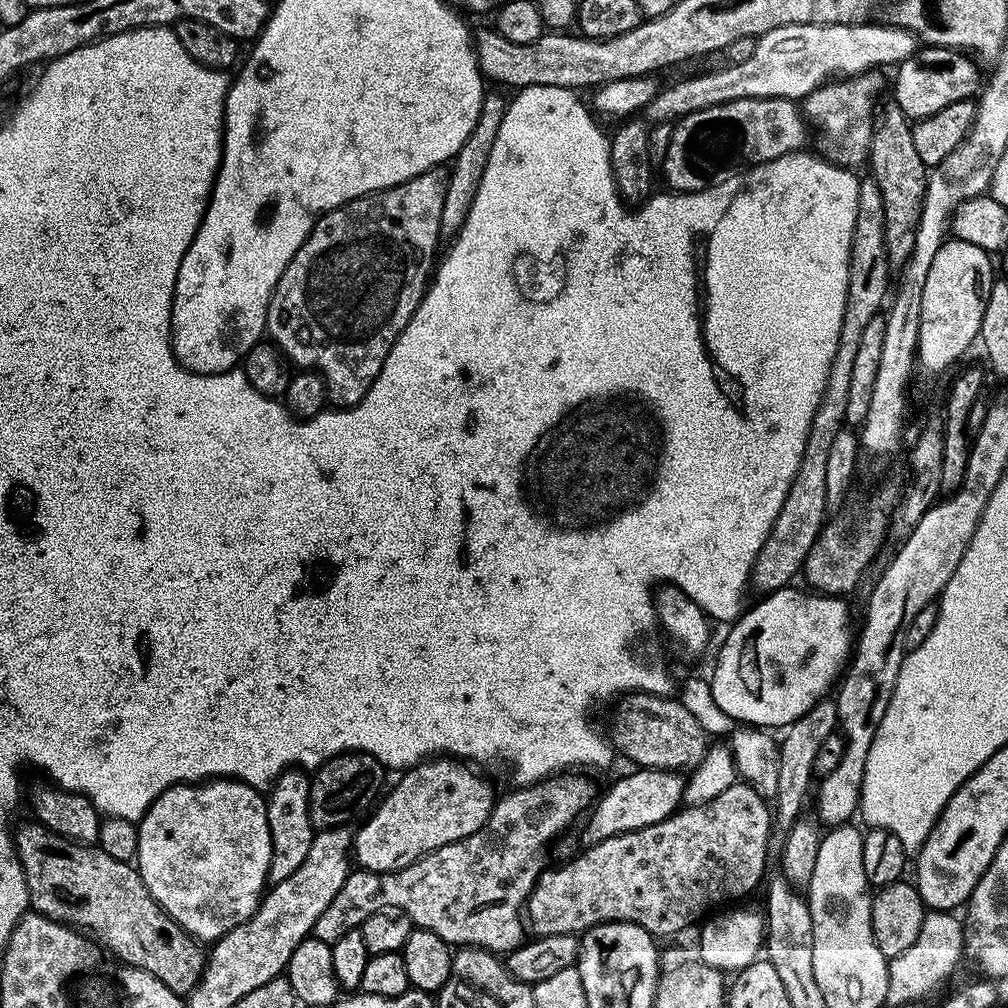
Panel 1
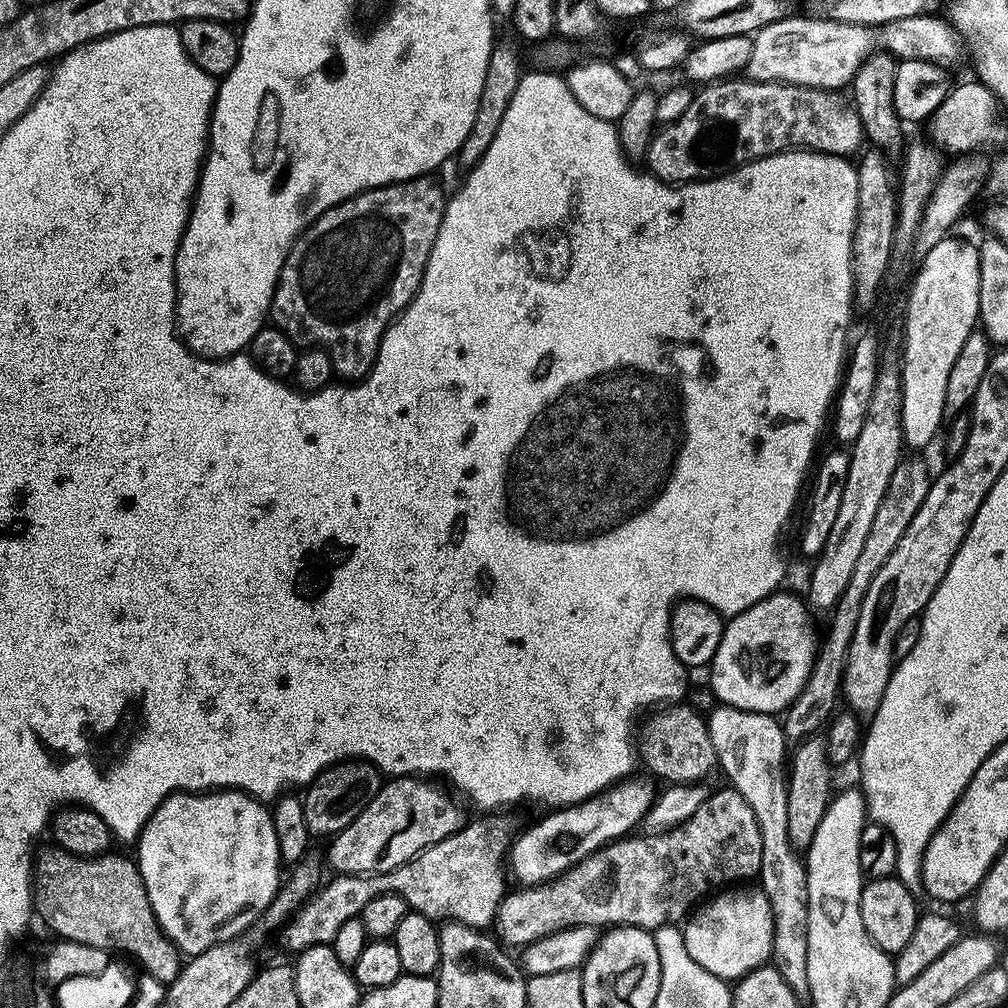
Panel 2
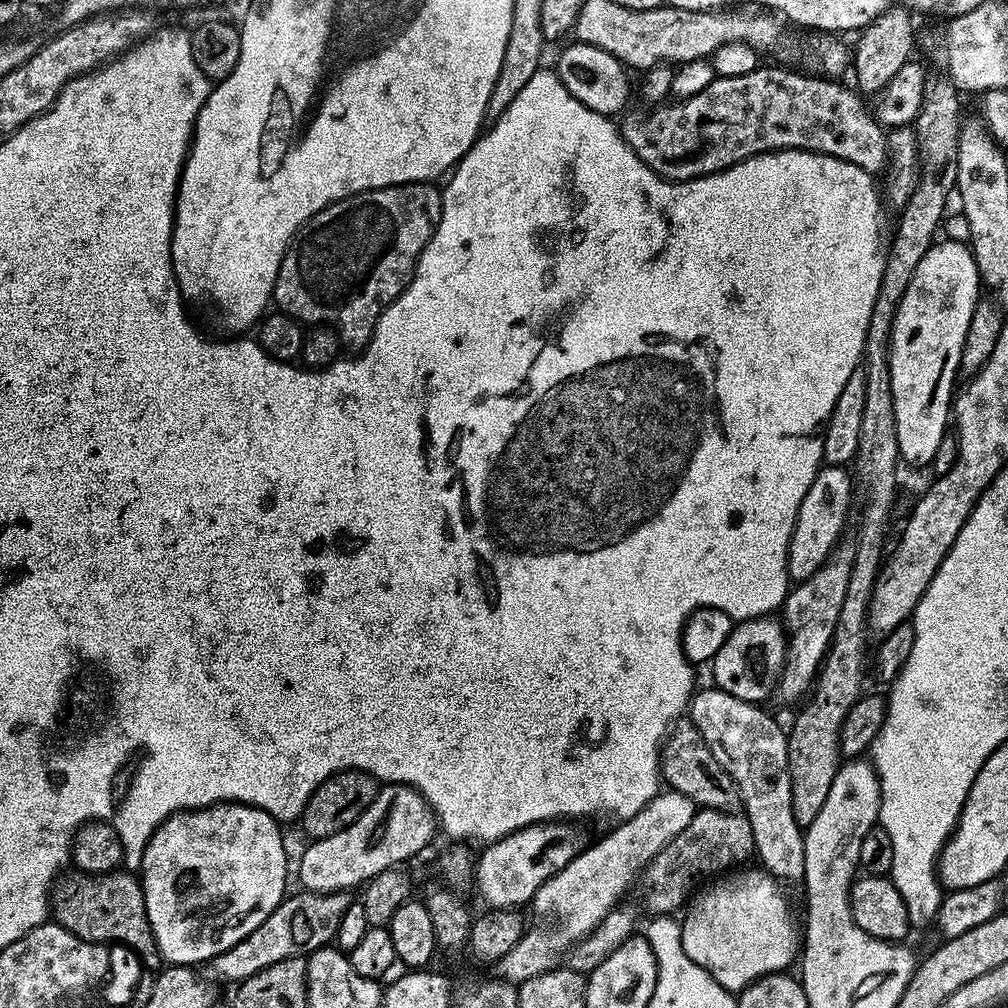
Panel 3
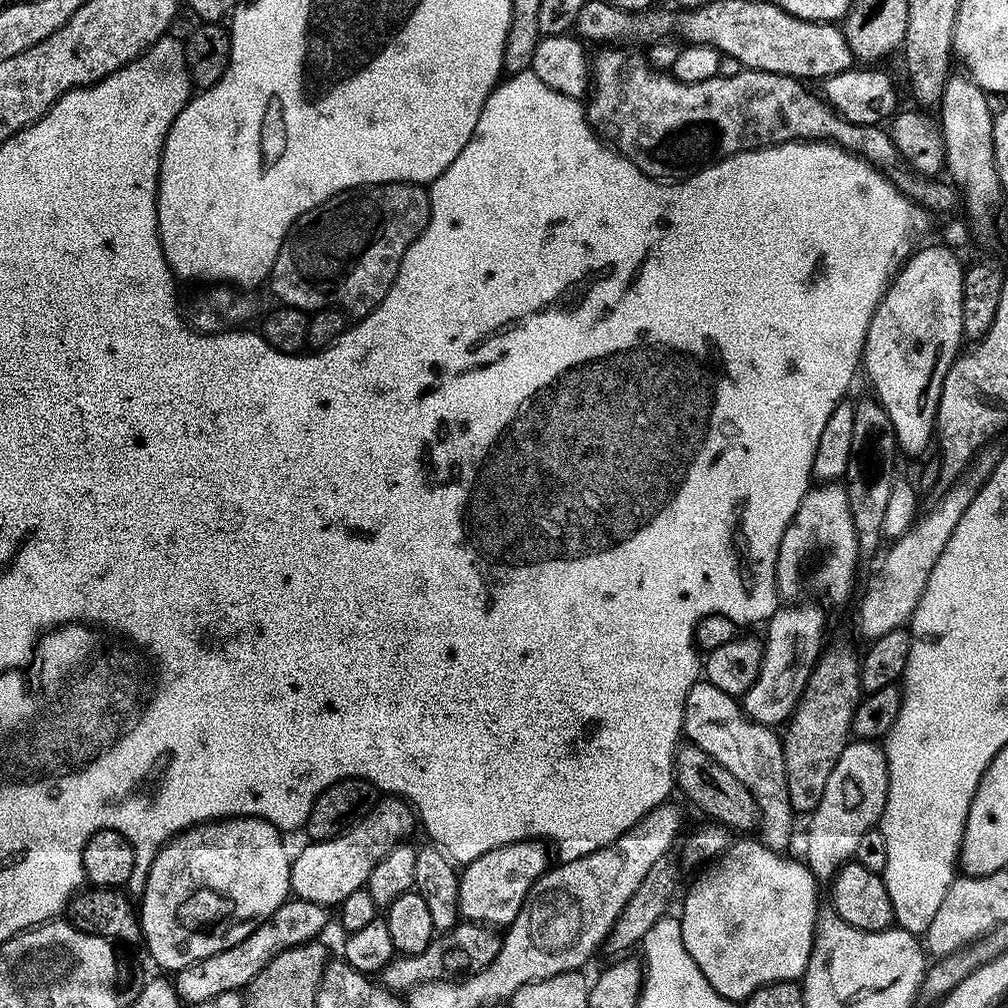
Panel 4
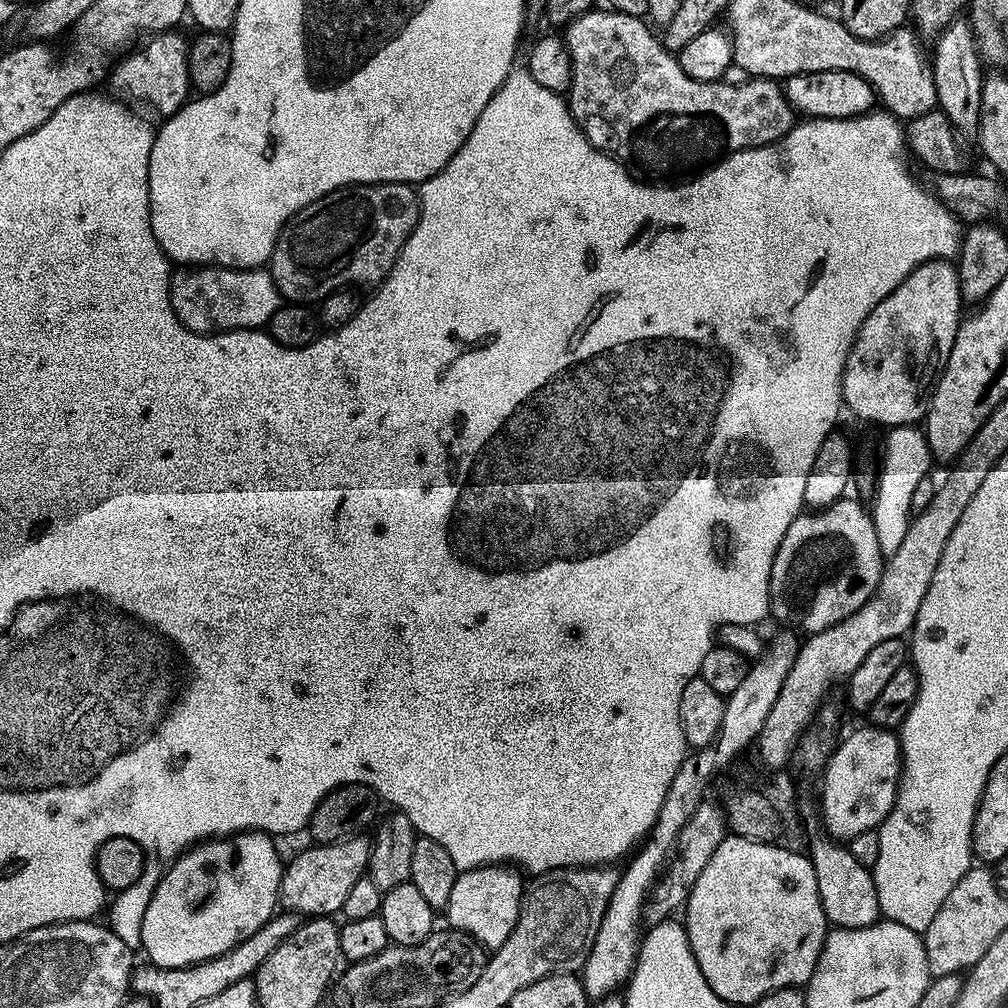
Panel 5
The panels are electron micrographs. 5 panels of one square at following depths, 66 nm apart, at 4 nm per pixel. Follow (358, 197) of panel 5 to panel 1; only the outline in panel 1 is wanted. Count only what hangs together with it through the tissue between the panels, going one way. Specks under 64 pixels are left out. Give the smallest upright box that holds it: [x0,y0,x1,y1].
[266,170,448,406]

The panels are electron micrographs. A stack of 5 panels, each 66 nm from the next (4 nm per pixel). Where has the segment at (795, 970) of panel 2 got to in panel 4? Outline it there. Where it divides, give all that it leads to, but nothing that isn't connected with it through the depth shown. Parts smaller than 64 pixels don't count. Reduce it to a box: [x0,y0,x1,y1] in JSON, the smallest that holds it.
[683,678,794,854]

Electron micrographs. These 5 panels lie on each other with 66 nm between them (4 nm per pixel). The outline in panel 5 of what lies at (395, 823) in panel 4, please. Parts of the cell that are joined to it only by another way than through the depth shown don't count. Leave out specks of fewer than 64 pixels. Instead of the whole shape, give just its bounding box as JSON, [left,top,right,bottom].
[279,834,370,918]

